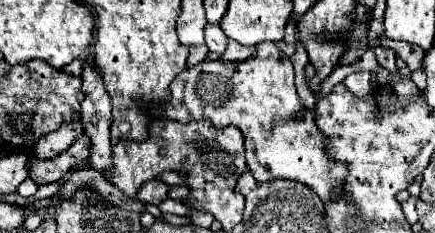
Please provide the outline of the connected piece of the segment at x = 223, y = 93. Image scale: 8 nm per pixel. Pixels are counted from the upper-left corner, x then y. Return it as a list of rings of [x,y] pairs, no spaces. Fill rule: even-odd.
[[[260,42],[256,52],[242,62],[222,62],[222,60],[204,60],[192,68],[180,72],[170,84],[170,98],[164,104],[152,104],[148,108],[154,118],[166,118],[176,122],[194,122],[194,120],[208,120],[214,126],[228,126],[234,124],[246,138],[246,164],[256,176],[256,180],[266,182],[270,178],[288,178],[310,186],[322,202],[328,202],[336,192],[338,186],[344,182],[344,166],[334,164],[328,160],[324,152],[324,138],[322,132],[316,128],[314,114],[308,112],[300,102],[294,86],[294,66],[286,54],[278,50],[274,42]],[[304,112],[304,120],[296,120],[294,114]]]

